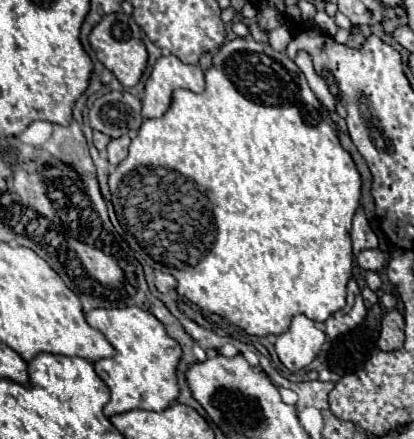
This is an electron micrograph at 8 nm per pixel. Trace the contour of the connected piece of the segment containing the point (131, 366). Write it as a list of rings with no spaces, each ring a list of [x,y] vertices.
[[[133,305],[123,309],[93,309],[85,313],[85,319],[91,327],[99,329],[115,349],[113,357],[93,363],[95,373],[111,391],[111,399],[103,409],[107,417],[131,409],[163,411],[177,399],[179,387],[175,367],[181,357],[181,347],[165,333],[161,321],[155,315]]]

